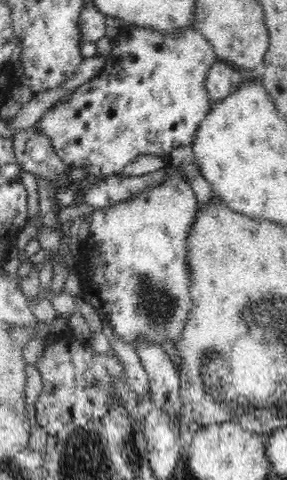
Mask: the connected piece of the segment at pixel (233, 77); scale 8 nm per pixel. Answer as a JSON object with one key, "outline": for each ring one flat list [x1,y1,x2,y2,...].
{"outline":[[217,60,213,63,206,74,205,88,207,89,209,100,220,101,232,92,245,80,233,68,225,62]]}

